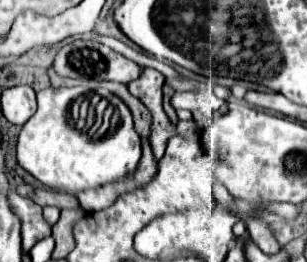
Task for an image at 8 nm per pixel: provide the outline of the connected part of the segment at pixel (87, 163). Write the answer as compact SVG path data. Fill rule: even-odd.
M46 87L38 93L38 111L22 127L16 147L18 163L32 173L40 183L58 191L84 191L110 181L118 181L138 167L142 145L140 135L134 129L134 119L124 101L114 113L114 123L104 137L92 139L88 133L70 125L72 101L82 95L80 87ZM114 125L114 127L112 127Z

